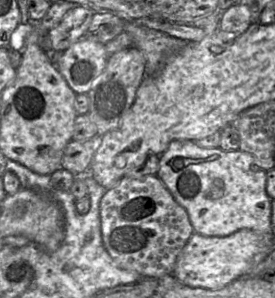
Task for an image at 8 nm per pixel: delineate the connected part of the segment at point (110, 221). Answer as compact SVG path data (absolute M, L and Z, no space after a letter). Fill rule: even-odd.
M157 174L148 175L142 178L123 177L115 186L113 186L110 189L107 189L100 201L99 213L101 222L100 230L102 241L109 255L120 267L127 270L136 271L145 278L159 278L164 275L173 274L179 253L194 233L194 229L190 222L187 211L180 204L177 203L177 201L173 198L172 194L166 188L166 186L158 178Z

